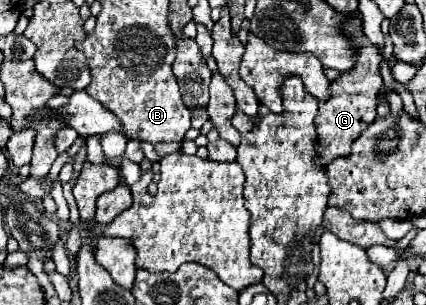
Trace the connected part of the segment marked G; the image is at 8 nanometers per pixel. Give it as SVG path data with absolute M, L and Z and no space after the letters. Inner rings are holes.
M349 16L343 24L343 32L347 34L349 40L355 40L359 46L359 56L353 72L343 72L339 80L331 82L331 96L327 104L319 104L319 112L315 118L317 126L317 164L323 168L329 162L333 162L339 156L349 156L351 154L351 144L367 130L369 124L377 118L375 108L377 108L377 94L379 88L383 86L381 74L379 74L379 62L381 54L379 50L367 40L361 28L361 18L359 16Z

